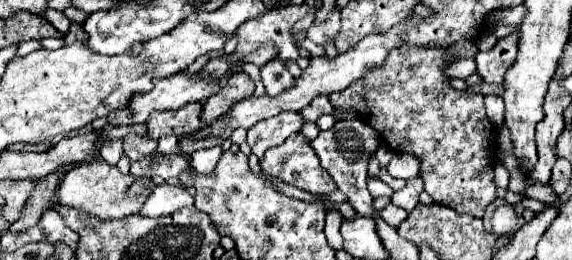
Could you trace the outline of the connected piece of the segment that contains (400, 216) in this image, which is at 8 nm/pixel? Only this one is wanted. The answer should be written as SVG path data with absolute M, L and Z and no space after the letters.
M392 202L384 208L384 210L380 210L380 216L386 220L386 222L390 222L392 226L400 226L400 222L408 216L408 212L406 210L402 210L402 208L396 208Z

